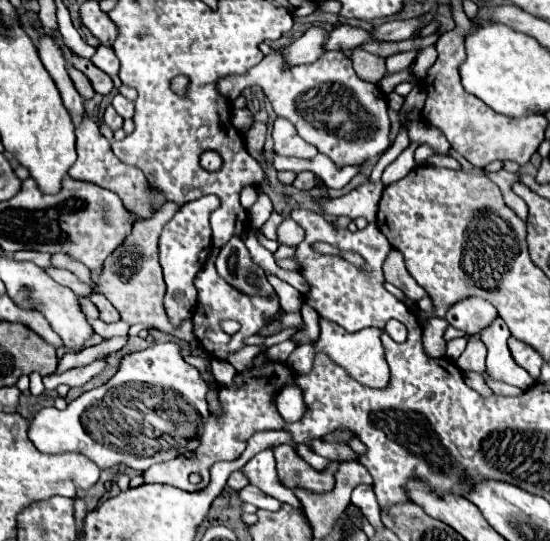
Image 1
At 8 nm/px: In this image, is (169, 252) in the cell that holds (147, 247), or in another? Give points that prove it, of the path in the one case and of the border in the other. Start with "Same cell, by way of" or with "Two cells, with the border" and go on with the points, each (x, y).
Two cells, with the border (180, 206), (176, 215), (162, 228), (162, 233), (158, 240), (159, 263), (163, 270), (165, 285), (167, 286), (163, 301), (163, 307), (165, 307)

